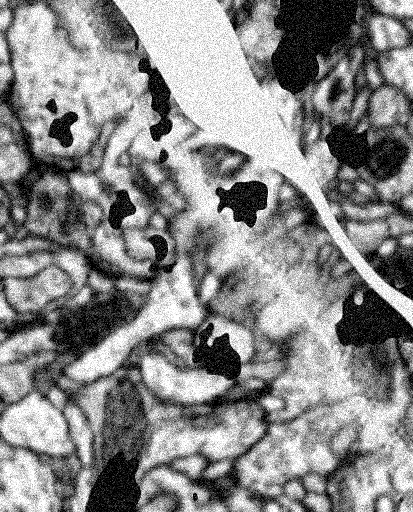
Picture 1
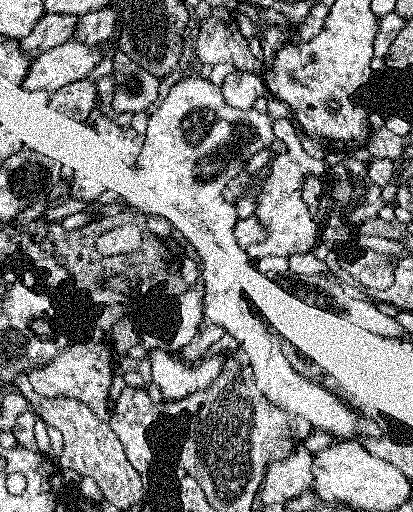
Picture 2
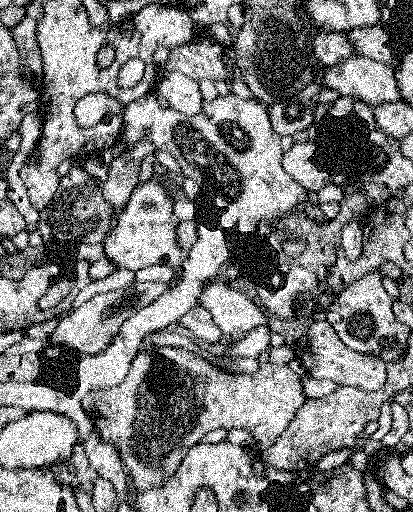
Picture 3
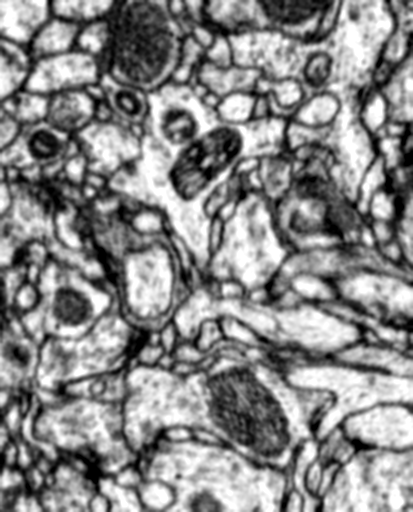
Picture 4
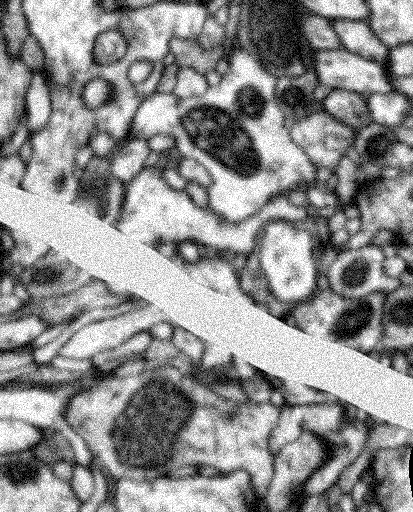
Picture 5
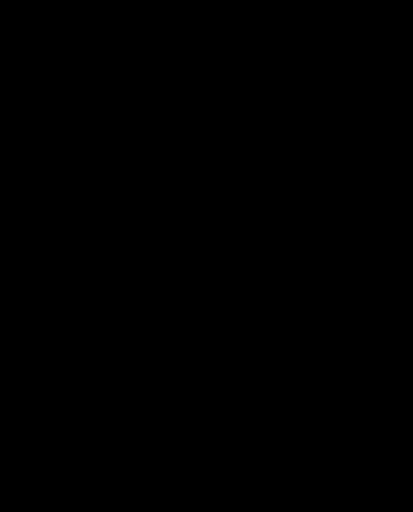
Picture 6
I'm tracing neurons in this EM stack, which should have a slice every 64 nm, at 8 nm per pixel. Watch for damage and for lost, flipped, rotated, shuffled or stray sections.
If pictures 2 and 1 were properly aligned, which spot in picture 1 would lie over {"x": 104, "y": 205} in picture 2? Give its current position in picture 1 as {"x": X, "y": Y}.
{"x": 304, "y": 210}

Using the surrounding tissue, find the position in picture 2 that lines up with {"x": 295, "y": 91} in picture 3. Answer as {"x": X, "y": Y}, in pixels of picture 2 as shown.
{"x": 140, "y": 63}

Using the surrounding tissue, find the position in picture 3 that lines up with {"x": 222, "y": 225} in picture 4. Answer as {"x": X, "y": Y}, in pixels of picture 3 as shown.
{"x": 182, "y": 220}

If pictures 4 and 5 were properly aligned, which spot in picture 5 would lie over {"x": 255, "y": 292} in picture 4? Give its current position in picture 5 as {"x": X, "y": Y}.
{"x": 131, "y": 298}

